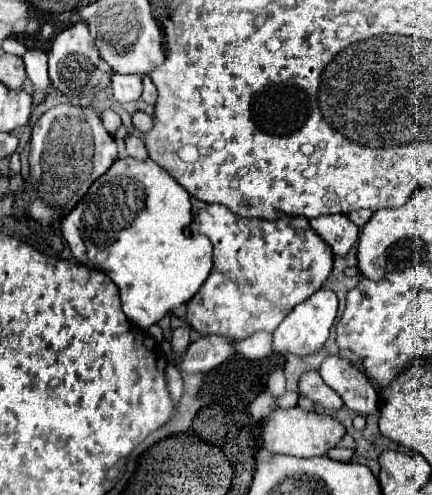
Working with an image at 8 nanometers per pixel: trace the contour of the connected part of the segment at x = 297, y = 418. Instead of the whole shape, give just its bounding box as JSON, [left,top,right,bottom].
[262,407,346,457]

